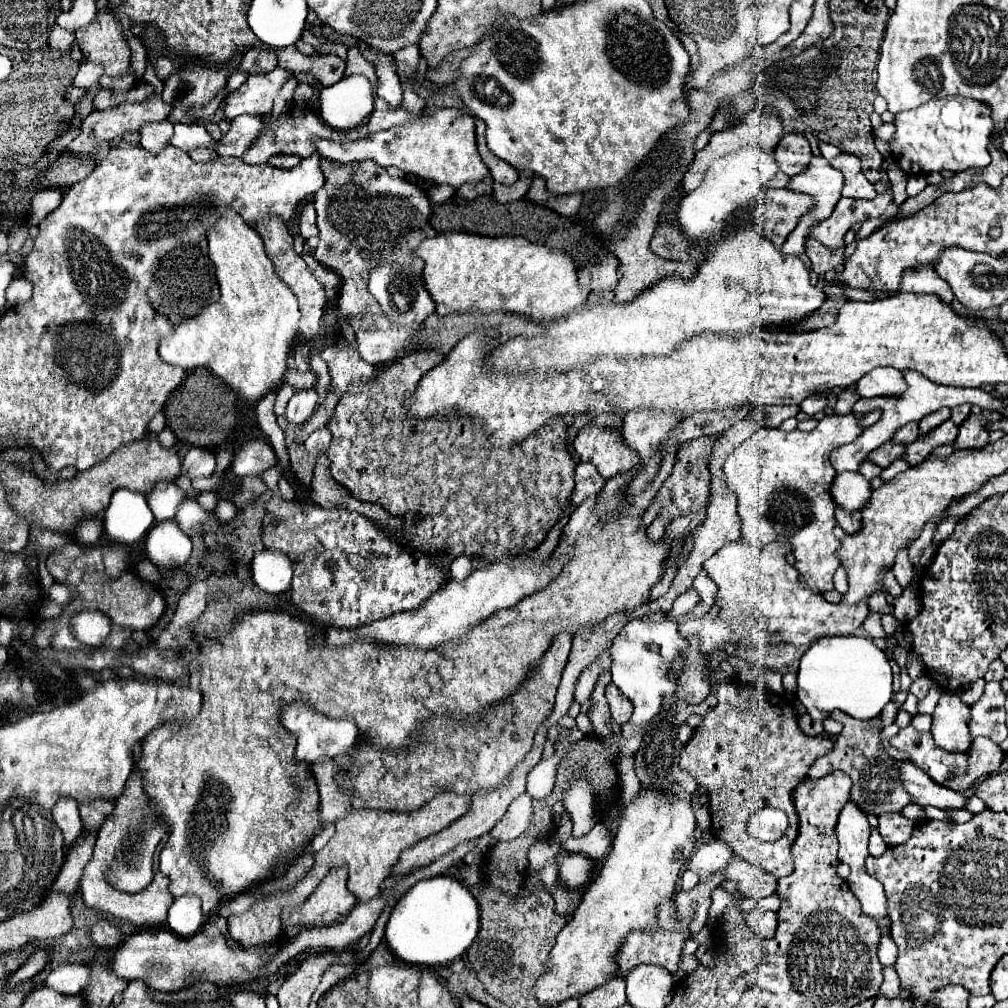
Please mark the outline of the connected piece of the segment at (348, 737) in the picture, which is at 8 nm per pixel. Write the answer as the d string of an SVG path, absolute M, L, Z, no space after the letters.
M292 703L292 705L284 707L282 725L292 735L296 735L296 741L298 741L296 759L306 761L306 763L314 763L320 757L338 757L338 755L348 753L358 737L358 729L352 719L330 719L322 713L316 713L308 705L302 705L302 703Z

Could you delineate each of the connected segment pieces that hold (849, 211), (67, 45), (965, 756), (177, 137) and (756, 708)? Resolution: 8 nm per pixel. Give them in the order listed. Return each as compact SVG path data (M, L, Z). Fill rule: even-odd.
M880 167L880 180L888 183L886 193L876 195L872 201L842 197L842 201L836 203L836 209L832 211L830 219L812 229L812 237L830 249L844 247L844 235L848 229L852 229L852 225L862 223L864 219L870 217L880 217L888 207L888 203L892 201L892 185L883 167Z
M56 25L56 27L52 29L52 35L50 35L50 39L48 39L48 45L50 45L52 49L58 49L60 53L68 55L70 49L72 49L72 45L74 45L74 35L68 33L66 29L60 29L60 27Z
M912 725L900 729L900 733L890 739L890 745L908 753L916 767L920 767L924 773L928 773L938 785L944 785L952 791L970 789L980 779L984 779L992 773L998 773L998 769L1006 757L1006 753L1000 749L1000 745L994 741L988 741L988 737L976 737L976 741L964 753L948 753L932 741L930 731L916 731Z
M176 123L174 125L174 137L170 141L174 147L190 153L194 149L208 149L208 151L216 151L218 143L208 135L208 131L198 125L198 123L190 123L190 125L184 125L184 123Z
M720 683L716 687L718 705L704 715L704 721L684 745L680 767L708 789L712 833L716 839L730 845L736 855L776 877L790 875L794 871L790 847L792 841L796 841L798 829L792 789L808 777L810 765L820 755L832 751L834 739L828 735L804 735L792 703L784 695L768 691L766 685ZM766 805L786 811L790 819L786 835L776 843L752 841L748 835L748 819Z

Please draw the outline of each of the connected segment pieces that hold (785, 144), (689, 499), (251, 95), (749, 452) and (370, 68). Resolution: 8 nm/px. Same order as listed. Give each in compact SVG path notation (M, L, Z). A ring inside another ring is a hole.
M786 133L782 137L782 141L778 143L778 147L774 151L774 157L776 157L776 163L780 165L780 169L788 177L798 175L798 173L802 173L808 167L810 159L812 159L810 143L806 141L804 135Z
M720 435L698 437L698 439L692 439L692 441L684 443L678 449L674 469L672 469L670 477L664 481L664 485L660 487L660 491L656 495L656 499L662 505L658 516L662 516L670 522L675 518L682 517L682 515L688 515L692 511L708 507L708 501L710 501L710 471L708 471L708 461L710 461L710 455L712 455L712 447L714 447L714 443L718 439L720 439Z
M280 65L270 73L248 75L242 87L226 97L226 105L224 105L226 119L232 121L242 113L268 115L272 111L274 97L280 93L282 85L288 79L290 79L290 73Z
M872 411L864 417L864 423L860 423L854 415L828 415L824 417L816 429L802 433L802 431L780 431L780 429L760 429L754 433L754 437L748 437L748 441L740 443L734 453L728 455L724 463L724 473L728 487L738 495L738 515L742 521L742 539L746 537L748 543L788 543L792 547L792 555L796 557L794 569L800 573L800 581L812 589L818 591L830 591L834 589L832 577L836 569L840 567L840 559L836 551L840 549L842 541L834 537L836 517L834 517L834 503L828 495L828 487L832 483L834 471L830 465L830 451L836 445L854 441L860 431L872 423L876 423L880 417L880 411Z
M350 47L350 49L348 49L348 61L346 61L346 73L344 73L344 75L354 75L354 73L366 75L366 77L370 79L372 87L376 87L374 65L362 57L362 53L358 51L358 47Z

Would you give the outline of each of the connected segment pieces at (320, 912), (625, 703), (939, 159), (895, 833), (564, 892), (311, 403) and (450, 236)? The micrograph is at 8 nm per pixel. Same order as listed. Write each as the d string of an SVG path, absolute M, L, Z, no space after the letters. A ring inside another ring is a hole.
M332 869L306 903L292 913L294 927L326 927L342 923L356 905L356 897L346 887L348 871Z
M608 685L606 687L606 699L610 703L610 711L612 711L612 719L618 723L618 725L624 725L630 715L632 715L632 703L616 689L616 685Z
M966 97L932 99L918 109L896 115L896 133L890 151L896 161L906 159L912 175L928 175L934 171L968 171L990 163L988 143L992 135L992 117L988 105Z
M886 813L878 821L880 821L878 831L888 847L904 843L912 835L912 829L914 829L914 821L906 819L902 813Z
M558 885L552 891L552 897L556 901L556 913L560 913L560 915L572 915L574 909L578 907L580 899L582 899L582 891L572 891L572 889L566 889L566 887Z
M304 389L304 391L296 391L294 397L288 401L286 405L286 419L290 423L304 423L310 419L310 415L316 409L316 401L318 395L314 389Z
M440 233L432 239L424 239L414 253L424 261L422 277L428 293L436 303L436 315L464 313L478 309L484 313L490 311L508 311L520 313L536 321L556 321L586 303L588 289L578 285L576 265L570 255L562 251L552 251L544 245L528 243L524 237L480 237L470 233Z

